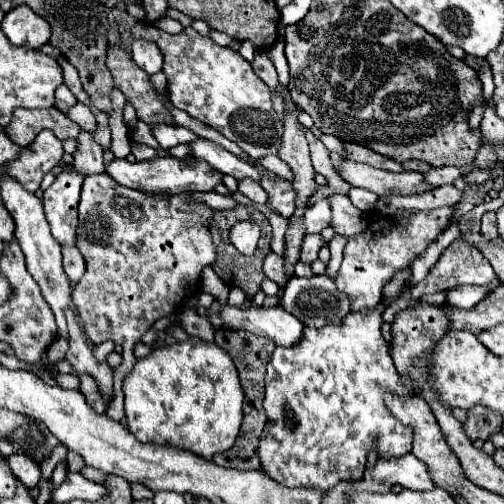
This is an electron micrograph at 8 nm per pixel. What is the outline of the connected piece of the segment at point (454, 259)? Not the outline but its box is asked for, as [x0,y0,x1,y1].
[411,240,495,298]

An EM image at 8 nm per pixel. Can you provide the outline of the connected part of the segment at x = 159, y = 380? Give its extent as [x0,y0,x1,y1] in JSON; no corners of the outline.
[123,338,243,460]

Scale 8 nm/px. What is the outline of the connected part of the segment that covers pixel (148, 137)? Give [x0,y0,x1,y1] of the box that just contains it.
[129,120,170,156]

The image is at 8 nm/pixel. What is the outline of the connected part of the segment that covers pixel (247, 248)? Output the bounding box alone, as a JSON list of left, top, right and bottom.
[229,220,259,254]

